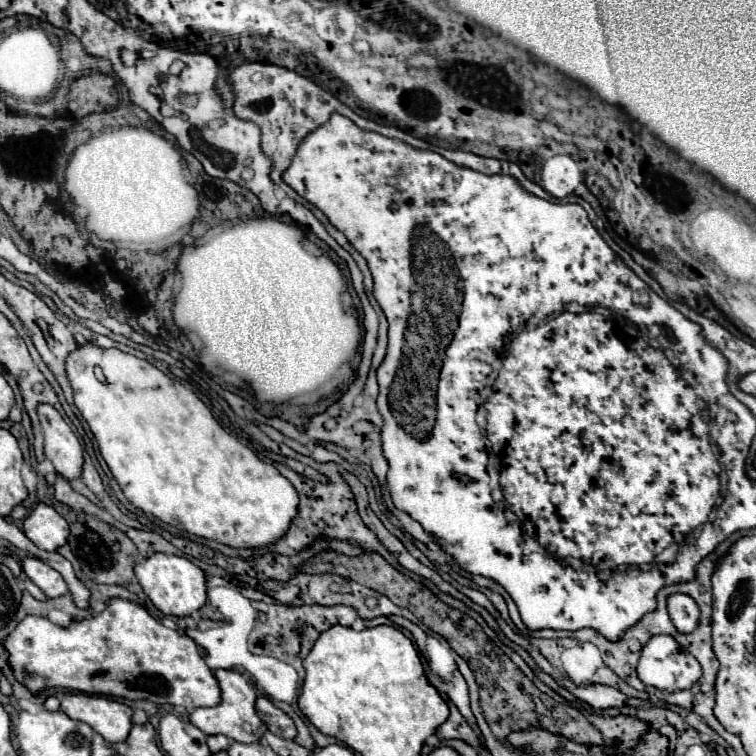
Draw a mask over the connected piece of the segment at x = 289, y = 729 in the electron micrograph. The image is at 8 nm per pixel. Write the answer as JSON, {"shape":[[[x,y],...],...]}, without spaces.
{"shape":[[[257,695],[255,709],[257,709],[257,713],[259,713],[259,719],[267,725],[267,729],[269,729],[273,735],[277,735],[277,737],[281,737],[281,739],[293,739],[293,737],[297,735],[293,721],[291,721],[281,709],[277,709],[267,697]]]}

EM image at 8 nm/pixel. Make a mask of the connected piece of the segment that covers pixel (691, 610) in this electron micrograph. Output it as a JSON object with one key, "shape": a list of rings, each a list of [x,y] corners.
{"shape":[[[671,595],[667,599],[669,617],[679,633],[693,633],[699,625],[699,607],[689,595]]]}

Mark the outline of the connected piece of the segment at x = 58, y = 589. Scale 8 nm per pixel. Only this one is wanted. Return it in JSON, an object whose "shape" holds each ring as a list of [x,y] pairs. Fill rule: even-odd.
{"shape":[[[27,557],[21,561],[21,567],[23,567],[23,573],[47,595],[47,597],[61,597],[67,593],[67,583],[63,581],[63,577],[53,569],[49,567],[47,563],[39,561],[39,559],[33,559],[33,557]]]}

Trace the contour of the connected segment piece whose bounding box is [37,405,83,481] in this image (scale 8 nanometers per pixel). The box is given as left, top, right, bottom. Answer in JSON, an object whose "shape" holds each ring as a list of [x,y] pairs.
{"shape":[[[39,405],[37,415],[45,435],[45,457],[67,481],[79,479],[83,471],[83,449],[75,433],[51,405]]]}

